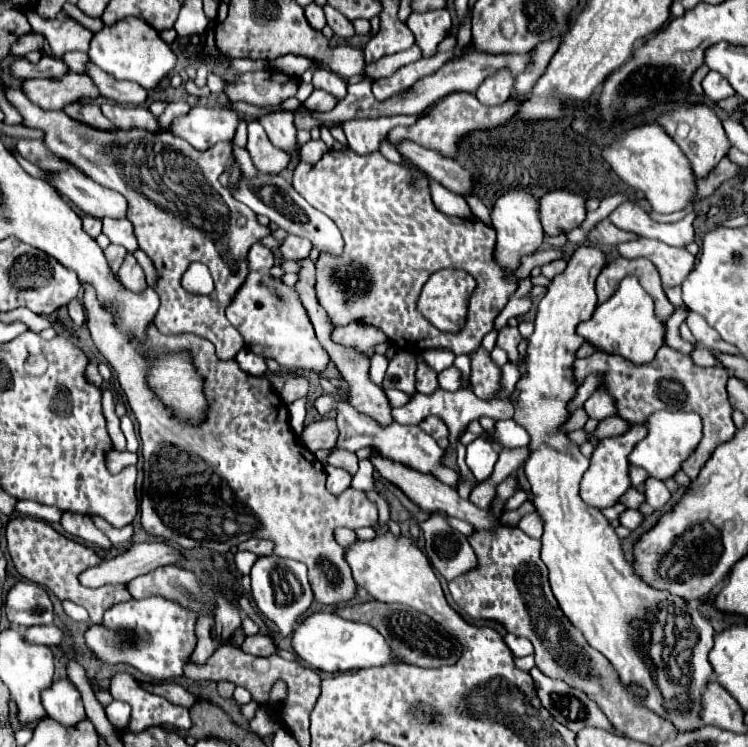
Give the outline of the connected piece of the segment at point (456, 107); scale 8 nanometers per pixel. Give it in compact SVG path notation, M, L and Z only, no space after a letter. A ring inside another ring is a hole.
M456 91L452 95L448 95L446 99L442 99L436 107L432 107L418 123L414 123L412 127L396 127L390 131L390 139L396 143L400 143L402 139L412 139L422 147L434 149L444 157L452 157L456 155L456 143L468 133L468 131L476 131L476 129L492 129L498 127L500 123L504 123L508 117L512 117L516 113L516 103L514 101L506 101L504 105L498 107L486 107L480 105L478 99L472 93L464 93L464 91Z

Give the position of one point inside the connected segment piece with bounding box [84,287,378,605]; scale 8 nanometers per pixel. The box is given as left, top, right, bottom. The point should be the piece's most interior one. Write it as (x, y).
(242, 474)

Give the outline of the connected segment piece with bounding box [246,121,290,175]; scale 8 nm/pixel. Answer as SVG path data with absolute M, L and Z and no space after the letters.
M250 121L248 123L248 145L246 145L256 169L260 173L266 175L278 175L282 173L288 163L290 163L290 155L282 149L276 149L266 131L262 129L262 125L258 121Z

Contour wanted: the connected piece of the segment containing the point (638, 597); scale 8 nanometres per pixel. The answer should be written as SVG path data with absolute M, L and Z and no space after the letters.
M582 245L568 261L564 273L556 275L550 285L548 293L538 305L534 333L526 339L526 375L516 383L510 401L516 409L514 421L522 425L528 435L528 459L524 463L526 479L534 493L536 513L544 521L544 535L542 535L542 561L550 571L550 587L558 599L560 609L578 627L586 641L598 649L618 671L622 683L638 683L648 691L644 705L654 713L670 719L678 731L692 731L700 727L700 697L704 691L704 683L710 681L712 667L708 663L708 653L712 649L714 629L706 615L698 609L692 609L686 599L672 595L668 591L656 591L652 585L644 583L640 575L634 571L632 563L626 561L620 537L616 535L610 521L602 515L600 509L588 507L580 499L580 479L590 465L590 459L580 453L580 447L568 437L568 431L562 431L566 421L570 419L568 403L576 397L578 383L574 377L572 363L576 361L576 351L582 347L584 339L576 335L578 323L592 317L596 309L596 291L594 283L600 271L604 269L606 255L592 245Z

